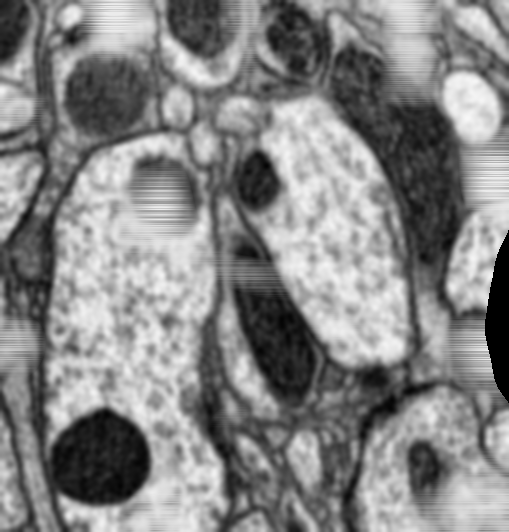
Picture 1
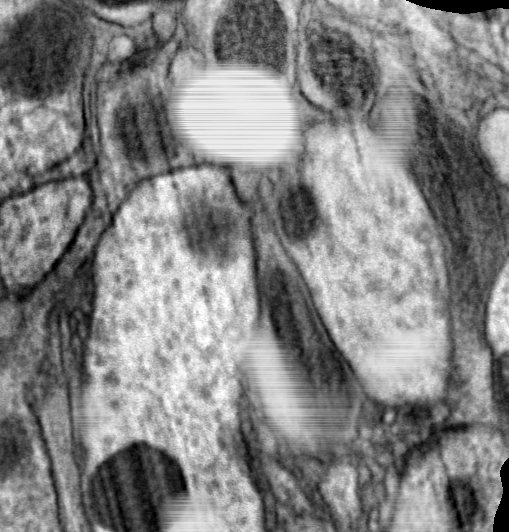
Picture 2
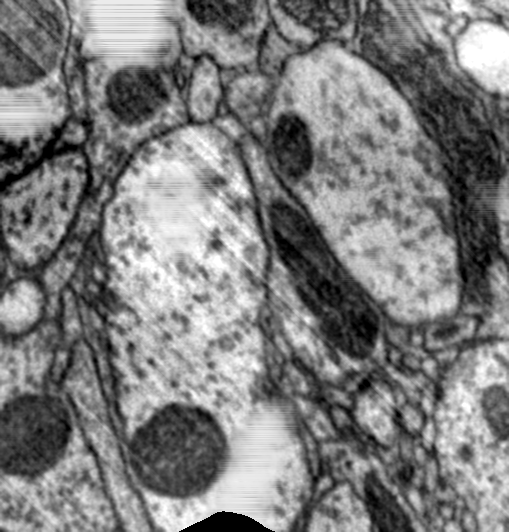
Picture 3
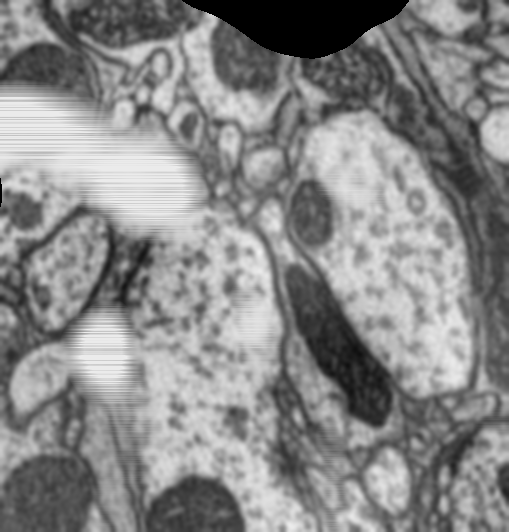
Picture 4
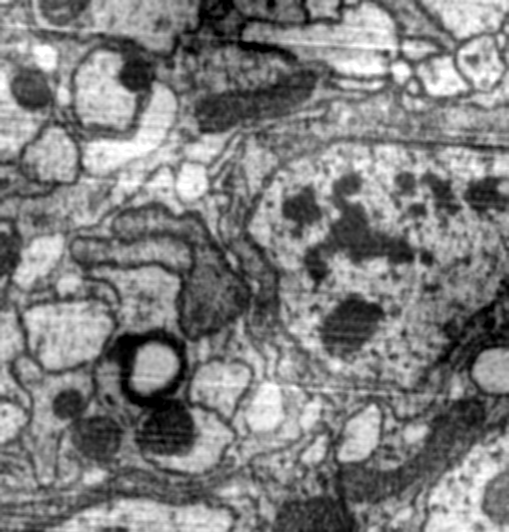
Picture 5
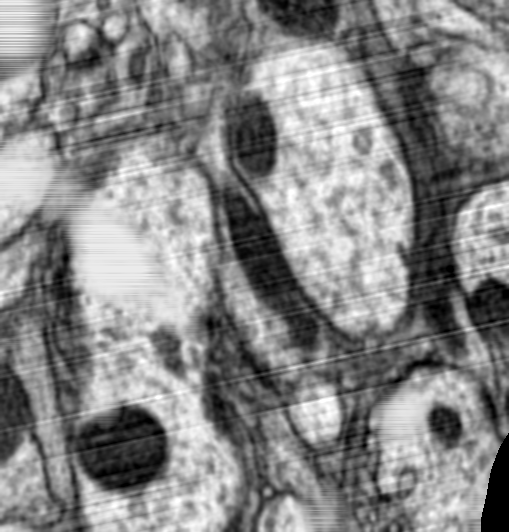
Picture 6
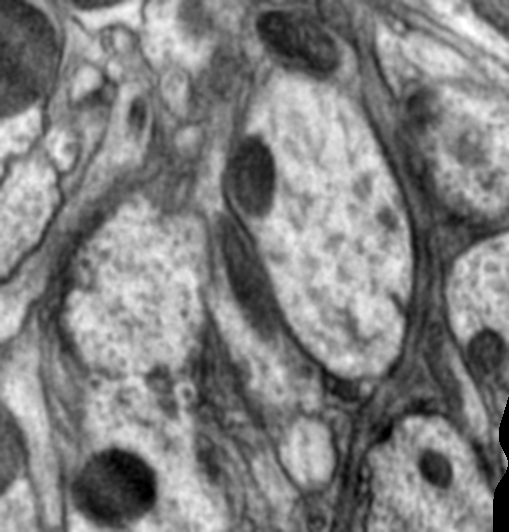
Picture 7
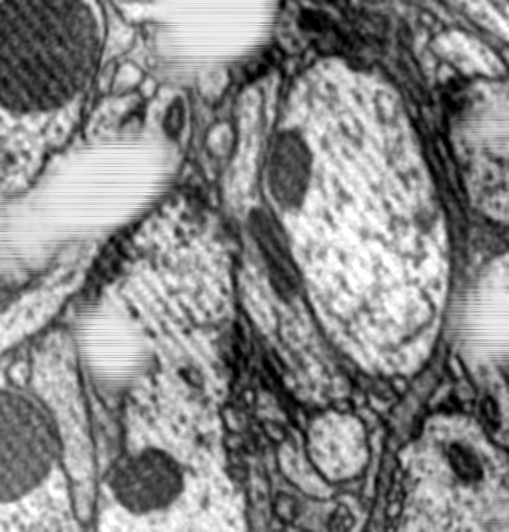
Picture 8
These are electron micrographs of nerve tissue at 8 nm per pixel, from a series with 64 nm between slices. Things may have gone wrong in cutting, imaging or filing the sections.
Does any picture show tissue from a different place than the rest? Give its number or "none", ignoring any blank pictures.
5

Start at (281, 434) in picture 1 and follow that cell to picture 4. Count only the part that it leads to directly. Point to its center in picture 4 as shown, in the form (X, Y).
(346, 468)

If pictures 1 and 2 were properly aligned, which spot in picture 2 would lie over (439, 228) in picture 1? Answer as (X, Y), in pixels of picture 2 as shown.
(481, 268)

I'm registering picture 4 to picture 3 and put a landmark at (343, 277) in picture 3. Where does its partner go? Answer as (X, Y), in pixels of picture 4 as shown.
(363, 353)

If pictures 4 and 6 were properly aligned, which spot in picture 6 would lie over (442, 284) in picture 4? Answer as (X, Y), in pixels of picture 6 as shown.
(383, 225)

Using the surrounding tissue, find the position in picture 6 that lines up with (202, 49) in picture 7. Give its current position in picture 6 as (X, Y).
(198, 6)

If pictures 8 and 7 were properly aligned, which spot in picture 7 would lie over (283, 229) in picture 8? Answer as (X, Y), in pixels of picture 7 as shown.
(247, 231)

